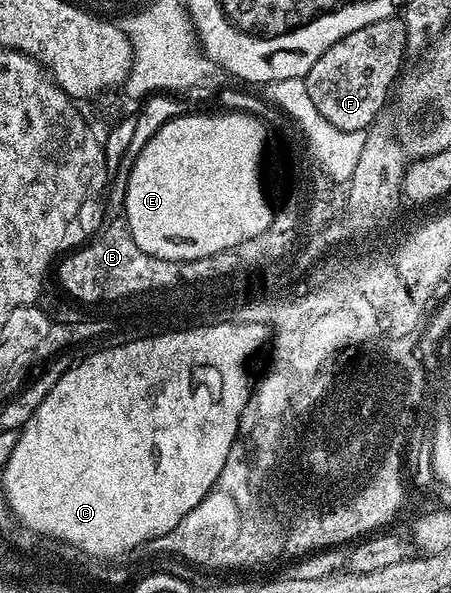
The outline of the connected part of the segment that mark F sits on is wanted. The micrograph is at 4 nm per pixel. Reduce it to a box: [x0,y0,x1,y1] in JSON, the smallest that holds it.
[306,16,407,132]

